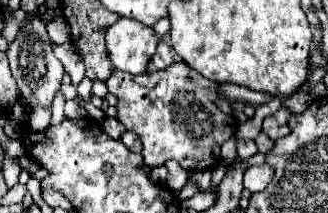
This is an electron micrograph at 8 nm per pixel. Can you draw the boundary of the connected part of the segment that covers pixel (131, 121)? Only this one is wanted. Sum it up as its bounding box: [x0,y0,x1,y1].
[107,61,237,171]

